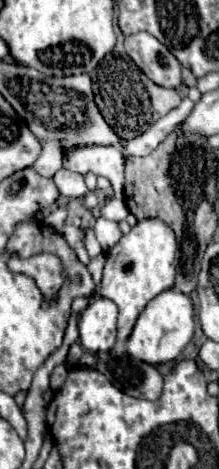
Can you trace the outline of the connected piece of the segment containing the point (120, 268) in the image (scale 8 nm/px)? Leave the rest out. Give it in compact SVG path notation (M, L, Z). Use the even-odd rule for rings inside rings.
M145 218L139 220L129 234L121 236L121 240L105 254L105 268L103 280L97 288L97 294L103 298L113 300L119 306L119 320L117 320L117 338L125 342L135 326L137 316L143 312L149 300L157 294L171 290L175 282L175 256L177 256L177 240L173 230L163 220Z

